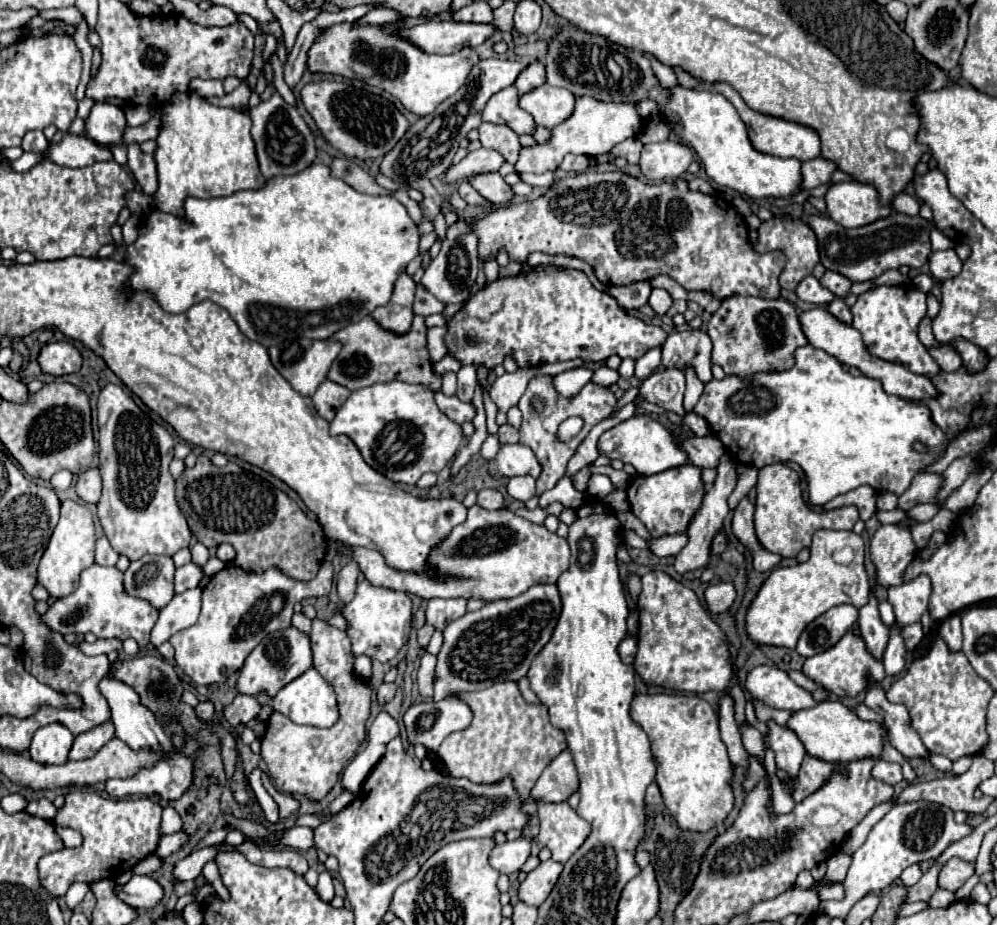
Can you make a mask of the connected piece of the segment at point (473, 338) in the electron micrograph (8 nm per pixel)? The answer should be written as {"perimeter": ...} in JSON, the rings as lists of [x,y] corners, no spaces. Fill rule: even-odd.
{"perimeter":[[[555,266],[533,268],[529,276],[499,278],[491,286],[477,292],[449,322],[447,346],[463,364],[485,364],[495,368],[503,362],[507,354],[513,354],[521,368],[537,366],[541,362],[563,362],[573,358],[583,358],[587,364],[603,362],[605,358],[617,354],[621,358],[641,358],[651,348],[661,348],[667,340],[667,332],[659,326],[647,326],[639,318],[631,318],[615,298],[593,288],[589,278],[579,270],[561,270]]]}

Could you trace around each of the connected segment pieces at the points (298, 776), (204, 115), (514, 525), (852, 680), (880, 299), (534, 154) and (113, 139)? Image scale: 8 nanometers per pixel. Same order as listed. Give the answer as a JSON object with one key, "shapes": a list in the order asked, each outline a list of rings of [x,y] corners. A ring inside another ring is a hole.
{"shapes":[[[[313,620],[311,650],[313,666],[325,680],[333,684],[337,692],[341,718],[333,728],[313,728],[295,724],[287,716],[273,712],[261,738],[261,756],[279,792],[305,794],[311,800],[321,800],[339,780],[341,770],[355,756],[365,738],[365,720],[369,718],[371,706],[371,686],[351,672],[355,658],[349,660],[349,638],[343,630],[337,630],[323,620]]],[[[197,92],[173,96],[165,106],[163,128],[157,138],[155,162],[159,188],[153,196],[157,208],[183,218],[183,200],[189,196],[213,198],[263,188],[267,180],[259,172],[249,130],[251,120],[243,110],[207,104]]],[[[471,506],[467,520],[459,526],[455,526],[449,536],[431,548],[427,558],[427,572],[399,572],[391,568],[383,554],[371,548],[353,548],[353,560],[359,562],[361,572],[373,586],[385,586],[401,592],[411,592],[421,598],[475,598],[485,602],[495,602],[501,598],[513,598],[529,590],[533,584],[549,584],[555,582],[567,568],[569,568],[569,544],[565,538],[559,538],[557,534],[549,532],[545,526],[533,524],[525,518],[515,516],[511,510],[501,508],[495,512],[489,512],[481,506]]],[[[849,632],[833,648],[825,650],[825,652],[821,652],[817,656],[807,658],[801,672],[809,680],[815,680],[815,682],[823,684],[829,692],[833,692],[839,698],[843,698],[843,696],[855,698],[857,694],[865,692],[865,688],[867,688],[865,676],[867,674],[871,674],[871,678],[877,680],[877,682],[881,682],[885,678],[882,661],[873,660],[873,656],[869,656],[869,652],[865,652],[865,644],[861,644],[861,636],[857,636],[857,640],[853,640],[853,636],[849,636]]],[[[877,286],[875,290],[861,294],[851,312],[853,328],[861,332],[863,344],[871,356],[905,364],[909,370],[933,378],[941,372],[941,368],[917,338],[917,326],[925,316],[925,300],[927,296],[915,286]]],[[[591,96],[577,98],[573,116],[565,120],[565,124],[559,124],[551,130],[551,138],[545,144],[537,144],[535,148],[521,148],[519,160],[515,164],[515,170],[521,172],[535,172],[543,174],[549,170],[555,170],[565,154],[585,154],[585,156],[599,156],[609,152],[615,144],[639,136],[643,130],[643,118],[637,112],[635,102],[601,102]]],[[[95,102],[89,118],[85,120],[87,136],[105,148],[123,144],[125,128],[127,128],[127,122],[125,122],[123,110],[107,102]]]]}

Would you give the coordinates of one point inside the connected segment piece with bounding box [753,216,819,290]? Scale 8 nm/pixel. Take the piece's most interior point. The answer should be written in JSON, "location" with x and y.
{"location":[790,235]}

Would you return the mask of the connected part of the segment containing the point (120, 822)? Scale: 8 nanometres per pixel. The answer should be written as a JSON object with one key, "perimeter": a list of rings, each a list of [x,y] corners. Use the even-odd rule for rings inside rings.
{"perimeter":[[[69,792],[65,806],[57,812],[55,824],[61,828],[75,828],[83,834],[83,844],[77,848],[63,848],[47,854],[39,862],[41,886],[57,896],[65,896],[73,882],[93,884],[103,878],[117,878],[121,872],[131,870],[139,860],[157,850],[161,840],[159,822],[163,808],[149,798],[139,800],[107,800],[95,792]]]}

